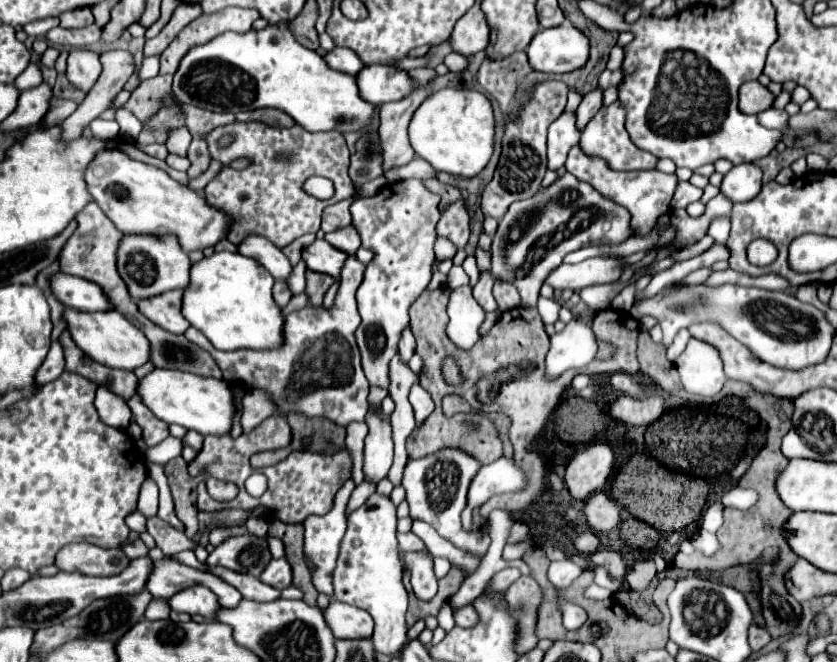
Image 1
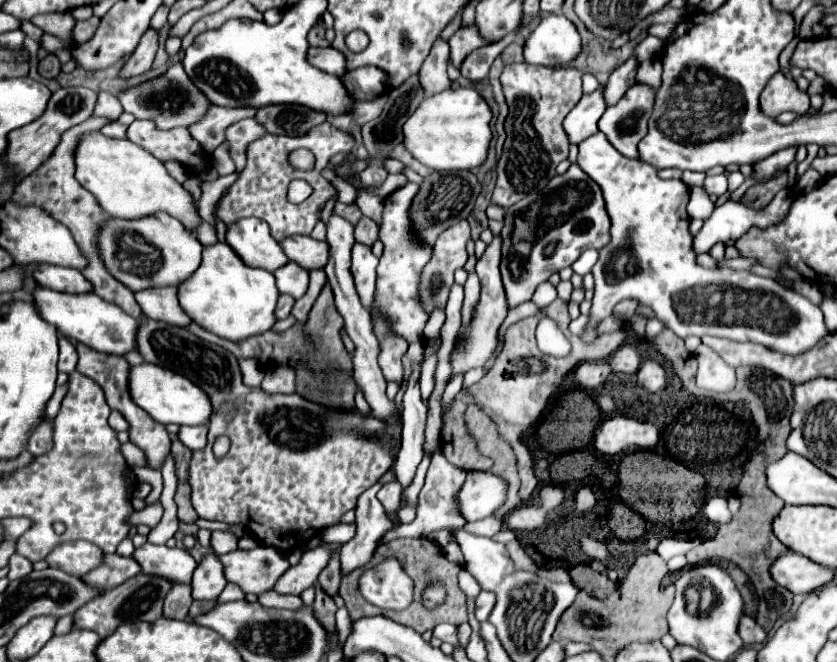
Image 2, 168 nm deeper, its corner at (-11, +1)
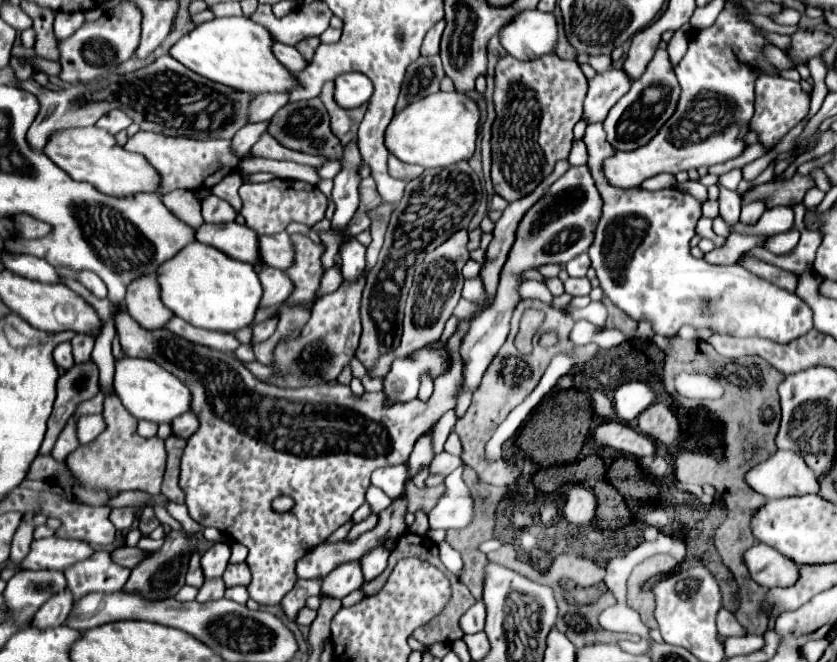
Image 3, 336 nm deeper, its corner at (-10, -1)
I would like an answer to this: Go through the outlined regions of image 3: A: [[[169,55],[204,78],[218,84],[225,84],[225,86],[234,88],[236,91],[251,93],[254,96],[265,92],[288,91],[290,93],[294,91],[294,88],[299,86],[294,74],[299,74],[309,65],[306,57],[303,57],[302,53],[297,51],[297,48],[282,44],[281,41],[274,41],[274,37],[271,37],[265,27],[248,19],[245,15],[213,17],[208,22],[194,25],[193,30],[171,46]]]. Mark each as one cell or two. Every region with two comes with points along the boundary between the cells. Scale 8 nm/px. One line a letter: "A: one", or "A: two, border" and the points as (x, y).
A: two, border (274, 41), (272, 47), (274, 57), (294, 73)

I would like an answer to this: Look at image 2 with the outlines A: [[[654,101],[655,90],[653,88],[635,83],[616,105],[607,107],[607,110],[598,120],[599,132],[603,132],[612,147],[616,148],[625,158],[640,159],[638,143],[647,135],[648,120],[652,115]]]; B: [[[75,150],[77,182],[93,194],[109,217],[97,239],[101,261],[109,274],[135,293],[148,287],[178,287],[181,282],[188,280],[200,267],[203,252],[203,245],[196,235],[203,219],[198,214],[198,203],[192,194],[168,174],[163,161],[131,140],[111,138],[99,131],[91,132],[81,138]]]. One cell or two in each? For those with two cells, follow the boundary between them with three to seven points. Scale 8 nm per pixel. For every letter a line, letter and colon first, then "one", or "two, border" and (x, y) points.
A: one
B: two, border (109, 217), (132, 219), (163, 211), (171, 214), (195, 235)

